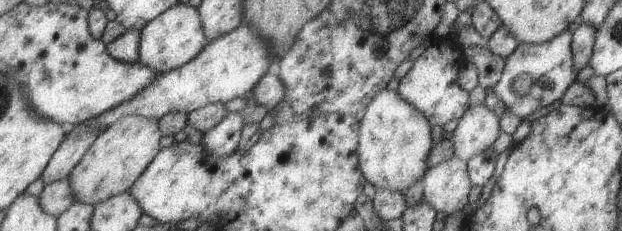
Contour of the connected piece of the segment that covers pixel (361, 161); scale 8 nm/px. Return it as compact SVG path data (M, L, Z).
M381 89L372 96L364 112L359 114L358 122L358 167L363 178L376 189L387 189L403 194L408 187L421 181L429 168L427 157L432 147L432 132L428 120L407 101L404 101L397 91Z

